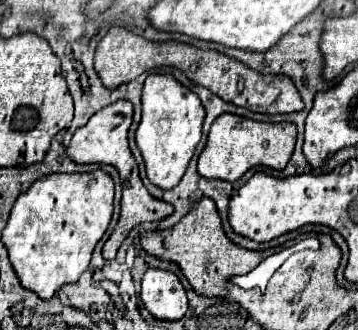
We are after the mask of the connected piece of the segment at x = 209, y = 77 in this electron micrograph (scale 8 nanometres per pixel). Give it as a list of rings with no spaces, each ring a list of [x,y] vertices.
[[[112,26],[108,34],[98,42],[96,56],[94,56],[94,68],[106,88],[118,88],[120,84],[130,82],[156,66],[174,66],[182,70],[192,82],[218,94],[224,102],[244,106],[252,112],[286,114],[304,108],[304,102],[294,82],[288,76],[258,74],[256,70],[244,66],[240,60],[228,58],[216,50],[200,50],[196,46],[174,42],[174,40],[152,42],[140,34],[134,34],[132,30],[126,30],[124,26]]]

